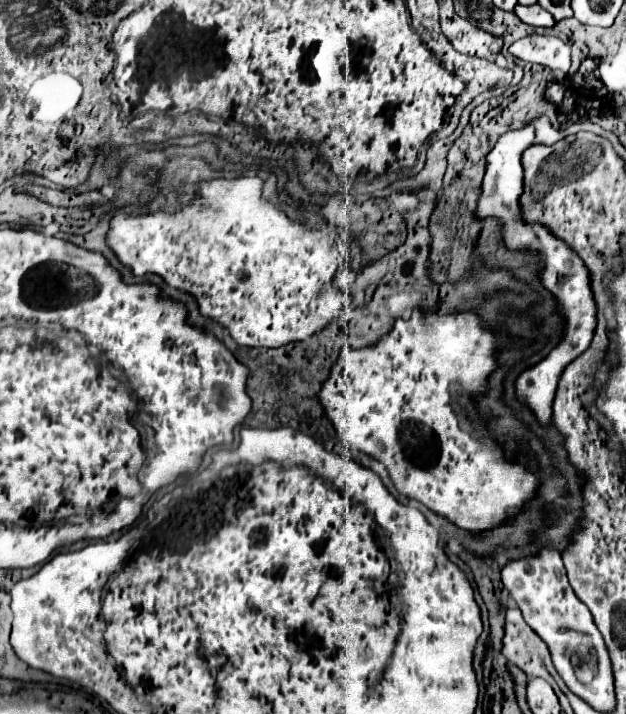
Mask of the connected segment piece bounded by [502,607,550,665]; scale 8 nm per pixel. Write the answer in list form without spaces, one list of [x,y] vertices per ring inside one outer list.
[[[518,607],[506,611],[506,635],[502,653],[516,665],[516,655],[550,655],[546,643],[526,625]]]

